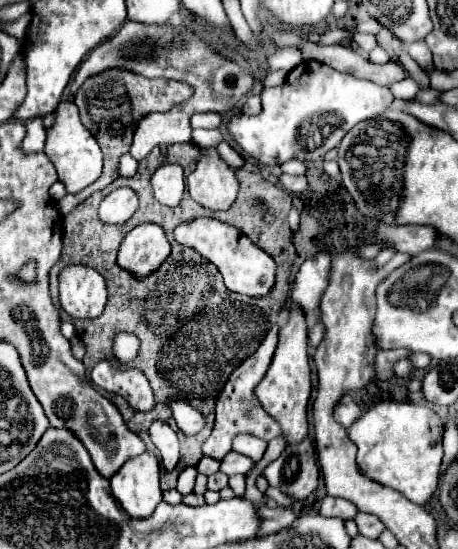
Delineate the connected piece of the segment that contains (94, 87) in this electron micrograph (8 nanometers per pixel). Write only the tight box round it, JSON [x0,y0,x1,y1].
[57,69,193,215]

